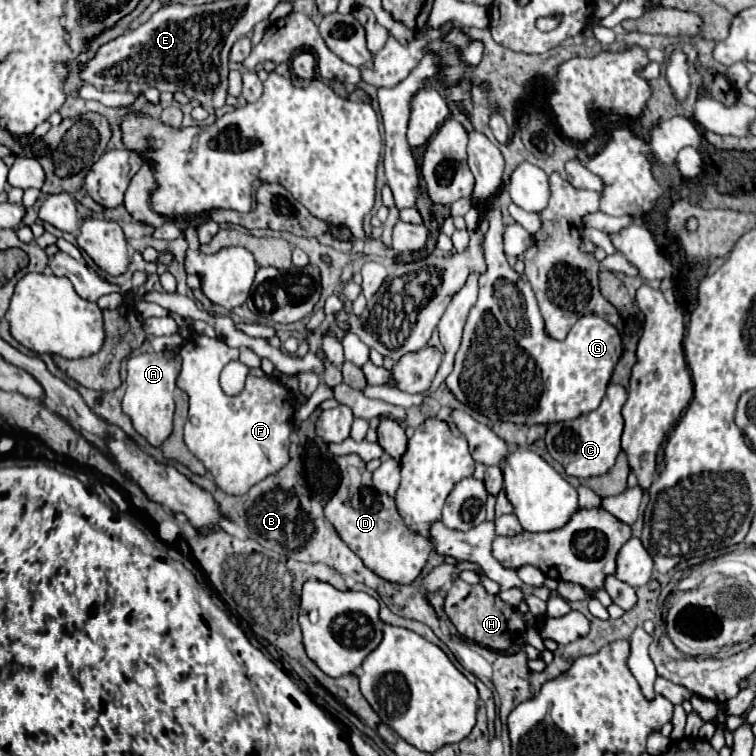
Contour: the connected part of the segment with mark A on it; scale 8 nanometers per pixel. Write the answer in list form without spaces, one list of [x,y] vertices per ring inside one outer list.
[[[172,350],[168,352],[146,352],[140,356],[128,358],[128,378],[126,378],[126,394],[122,400],[122,410],[130,416],[136,432],[144,436],[152,446],[162,446],[162,442],[172,432],[172,416],[174,416],[174,388],[176,376],[180,372],[180,356]]]

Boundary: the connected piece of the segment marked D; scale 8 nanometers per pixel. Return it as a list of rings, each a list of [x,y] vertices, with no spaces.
[[[358,454],[330,458],[338,464],[340,486],[330,498],[330,502],[324,506],[326,520],[336,528],[340,538],[350,546],[354,554],[362,558],[362,562],[372,572],[376,572],[388,582],[412,584],[420,576],[428,554],[432,552],[430,542],[424,536],[414,534],[400,520],[394,500],[374,488],[372,474],[366,470],[366,464]]]

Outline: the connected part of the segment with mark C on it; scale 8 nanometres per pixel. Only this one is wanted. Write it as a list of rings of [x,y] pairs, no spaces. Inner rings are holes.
[[[608,384],[606,396],[602,404],[576,420],[548,424],[546,432],[546,448],[550,456],[560,462],[568,476],[576,478],[592,478],[592,476],[604,476],[610,472],[612,464],[616,462],[616,456],[620,454],[620,436],[622,436],[622,416],[620,410],[626,404],[626,390],[620,384]]]

